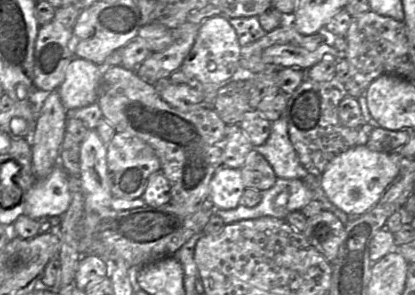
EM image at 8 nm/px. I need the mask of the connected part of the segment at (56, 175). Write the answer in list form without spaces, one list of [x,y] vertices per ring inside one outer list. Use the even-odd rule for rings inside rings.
[[[57,164],[47,177],[35,180],[23,214],[36,220],[43,216],[61,216],[71,199],[69,175]]]

